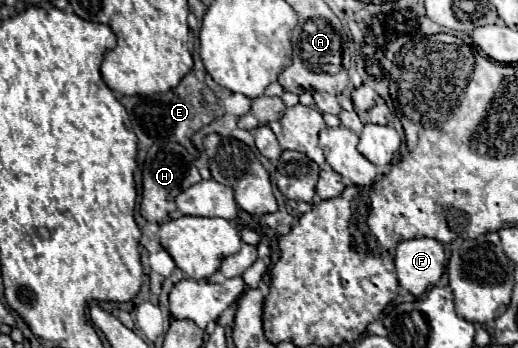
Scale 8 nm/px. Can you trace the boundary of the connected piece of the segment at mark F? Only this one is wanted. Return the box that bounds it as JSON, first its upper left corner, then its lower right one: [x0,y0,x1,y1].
[396,238,444,298]

